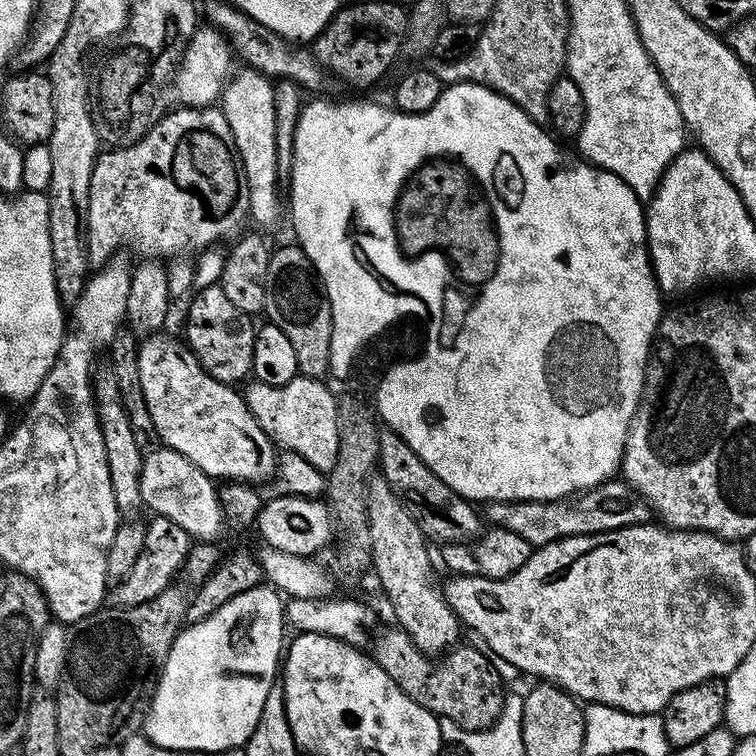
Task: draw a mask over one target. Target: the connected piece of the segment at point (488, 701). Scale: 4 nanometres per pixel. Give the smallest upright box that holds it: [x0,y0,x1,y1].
[370,626,506,732]

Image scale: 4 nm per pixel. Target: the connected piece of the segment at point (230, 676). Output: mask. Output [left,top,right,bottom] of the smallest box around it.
[147,586,286,754]

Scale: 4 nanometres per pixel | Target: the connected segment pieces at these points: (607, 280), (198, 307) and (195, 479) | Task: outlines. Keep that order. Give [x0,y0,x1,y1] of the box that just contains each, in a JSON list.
[[290,84,666,504],[187,286,257,385],[140,446,226,541]]

